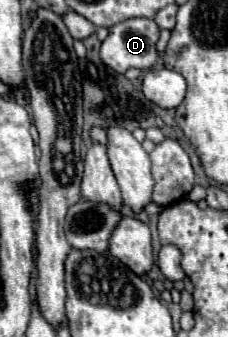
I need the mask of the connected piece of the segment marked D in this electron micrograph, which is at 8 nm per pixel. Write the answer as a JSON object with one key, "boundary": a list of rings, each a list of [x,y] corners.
{"boundary":[[[128,19],[114,27],[100,47],[102,61],[116,73],[126,73],[128,69],[150,69],[156,59],[156,41],[160,29],[152,19]]]}

